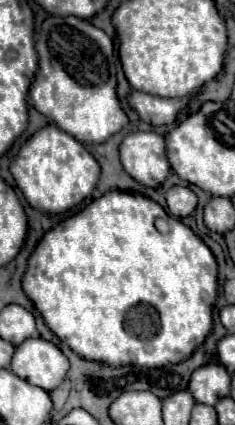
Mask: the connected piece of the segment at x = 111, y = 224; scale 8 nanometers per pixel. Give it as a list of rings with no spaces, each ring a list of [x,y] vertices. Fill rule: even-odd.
[[[110,190],[92,204],[88,204],[82,212],[62,220],[58,226],[48,230],[44,238],[38,242],[34,254],[28,260],[26,274],[22,278],[22,288],[26,296],[34,302],[36,310],[42,314],[46,326],[64,342],[68,344],[78,356],[84,360],[94,360],[94,362],[104,362],[108,366],[138,366],[138,368],[160,368],[168,364],[178,364],[192,356],[192,352],[206,340],[206,336],[212,330],[212,308],[216,302],[216,290],[218,290],[218,266],[216,258],[210,252],[210,248],[178,218],[170,218],[166,210],[156,204],[154,200],[140,196],[140,194],[130,194],[130,192],[120,192],[120,190]],[[164,220],[168,222],[168,230],[160,232],[156,228],[156,222]]]

